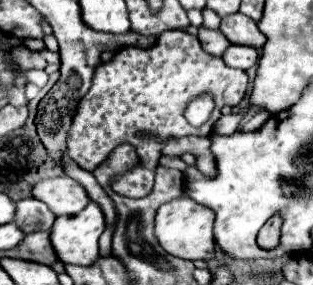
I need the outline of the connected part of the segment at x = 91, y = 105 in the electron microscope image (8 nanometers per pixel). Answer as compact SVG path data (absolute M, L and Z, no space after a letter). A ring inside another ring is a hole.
M167 30L157 36L155 46L137 48L125 46L115 52L109 62L95 70L93 86L77 106L73 126L67 136L69 156L87 172L93 172L109 154L121 146L131 144L137 150L139 164L123 174L111 178L111 188L119 196L143 198L153 188L155 169L161 150L171 136L209 136L215 122L221 118L223 106L239 106L247 90L247 72L229 68L219 56L207 54L197 36L185 30ZM203 92L215 94L215 112L201 128L189 126L183 116L185 104Z

